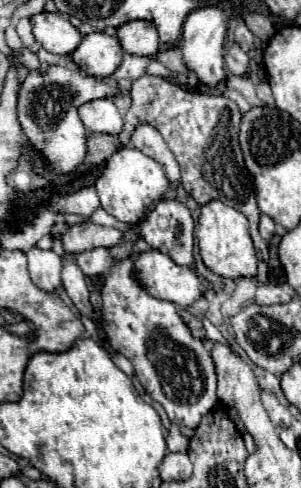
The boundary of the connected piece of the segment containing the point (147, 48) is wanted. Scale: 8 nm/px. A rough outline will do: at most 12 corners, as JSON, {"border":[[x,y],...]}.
{"border":[[150,21],[116,29],[124,53],[156,55],[158,33]]}

